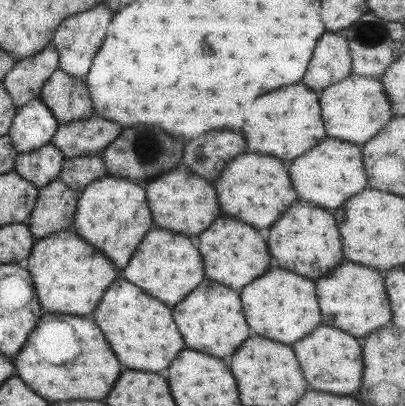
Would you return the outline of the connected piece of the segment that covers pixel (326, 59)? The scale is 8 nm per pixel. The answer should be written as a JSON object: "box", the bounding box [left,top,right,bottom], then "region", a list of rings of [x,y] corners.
{"box":[305,31,351,91],"region":[[[324,31],[316,44],[313,58],[307,64],[305,84],[311,90],[322,91],[349,76],[351,57],[347,40],[339,32]]]}

